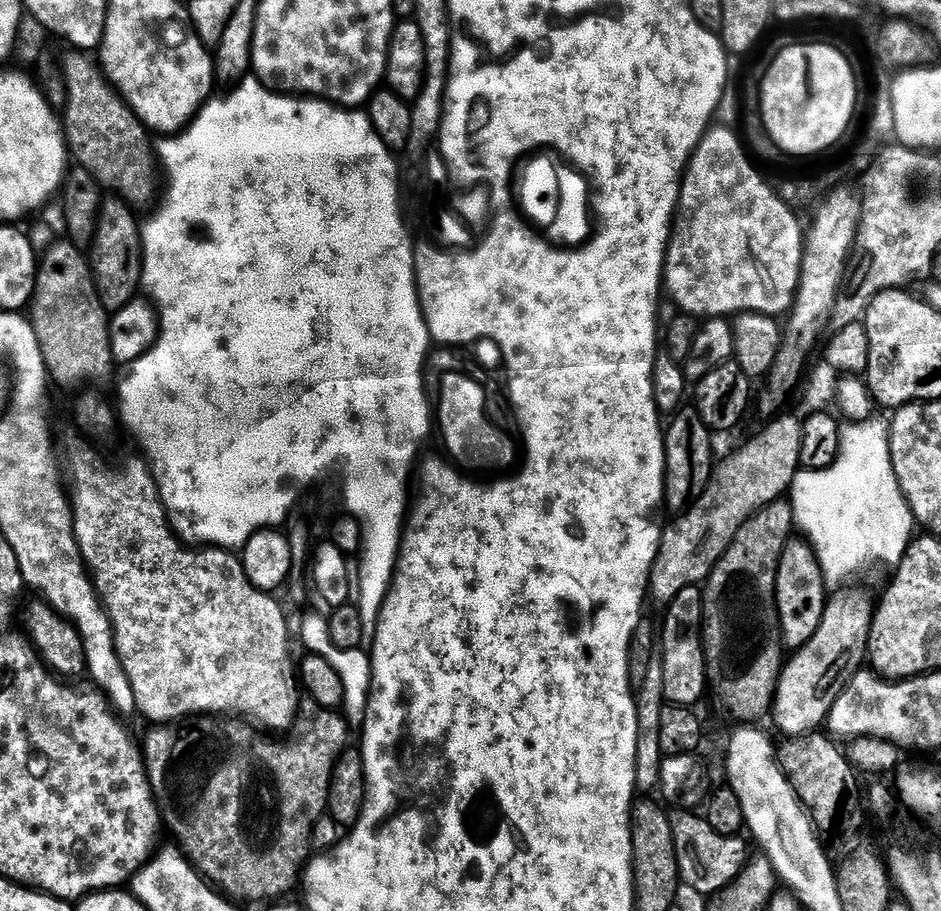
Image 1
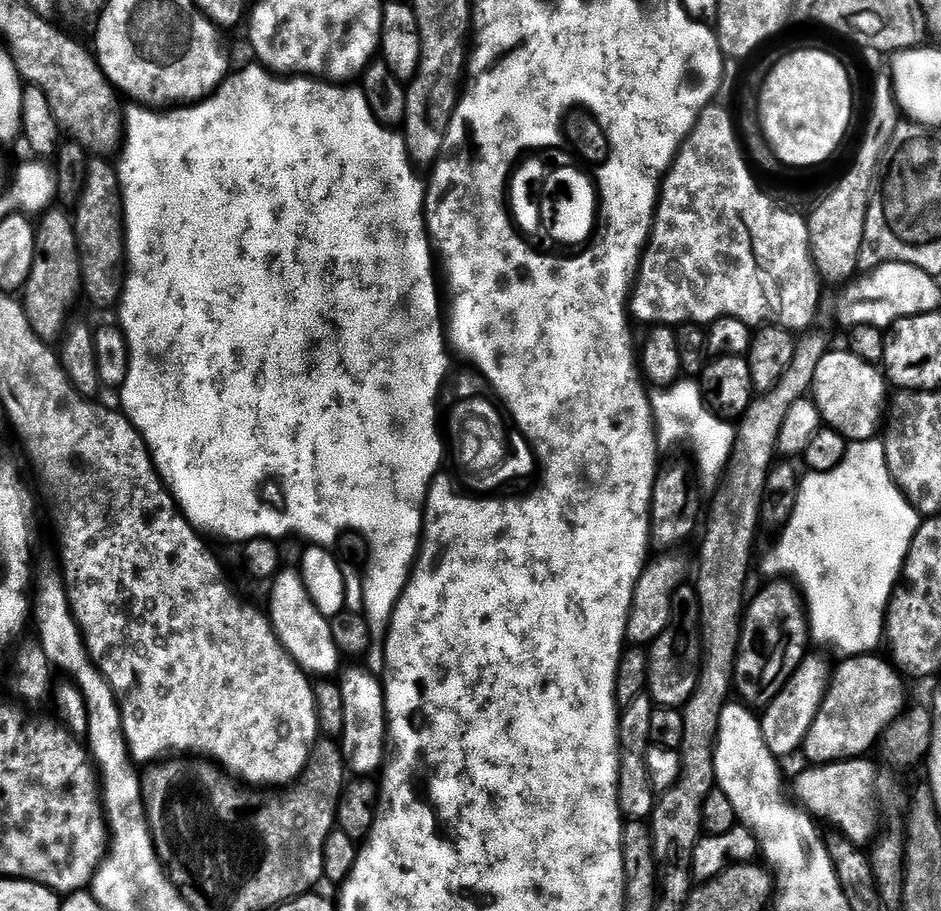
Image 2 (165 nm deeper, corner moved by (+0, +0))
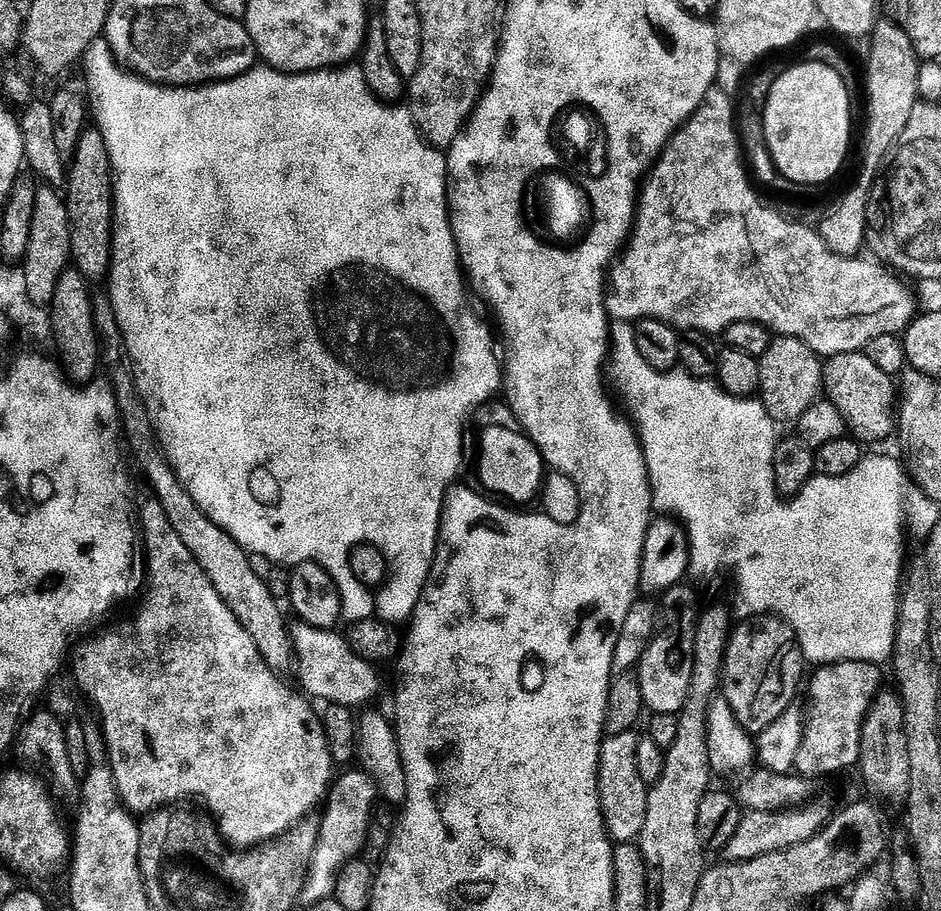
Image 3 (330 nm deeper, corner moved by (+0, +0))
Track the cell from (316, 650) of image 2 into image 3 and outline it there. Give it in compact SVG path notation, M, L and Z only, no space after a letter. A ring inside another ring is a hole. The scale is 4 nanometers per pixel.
M301 622L295 623L290 631L296 650L296 675L305 695L328 704L351 708L359 708L377 696L380 690L380 676L375 670L377 667L358 655L351 643L338 634L339 631L318 629Z

